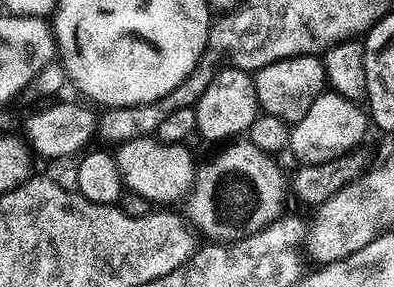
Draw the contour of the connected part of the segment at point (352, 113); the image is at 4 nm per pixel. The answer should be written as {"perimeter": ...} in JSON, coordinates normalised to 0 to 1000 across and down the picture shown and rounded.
{"perimeter":[[[830,310],[802,334],[802,348],[792,348],[792,376],[782,376],[772,418],[739,436],[734,533],[749,537],[759,568],[782,578],[871,551],[916,512],[909,505],[929,481],[929,439],[934,443],[934,397],[911,359],[855,328],[850,314]]]}

